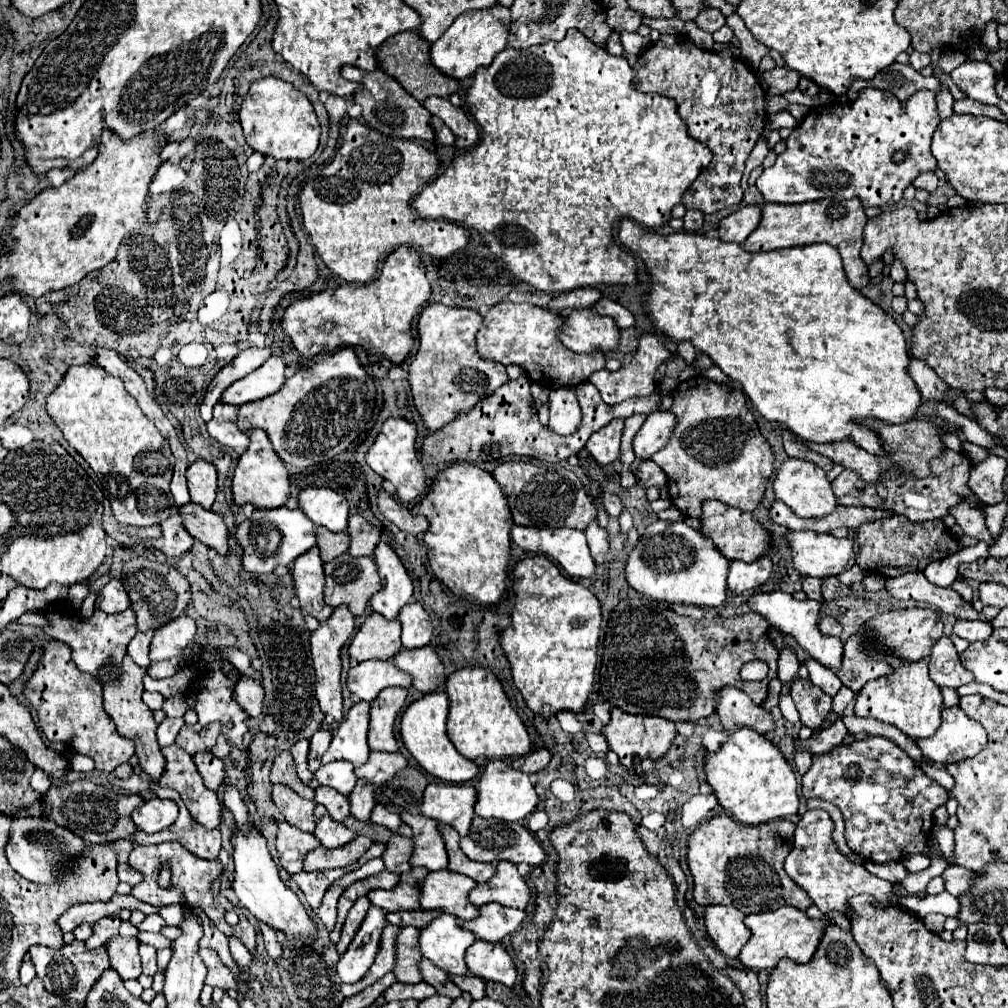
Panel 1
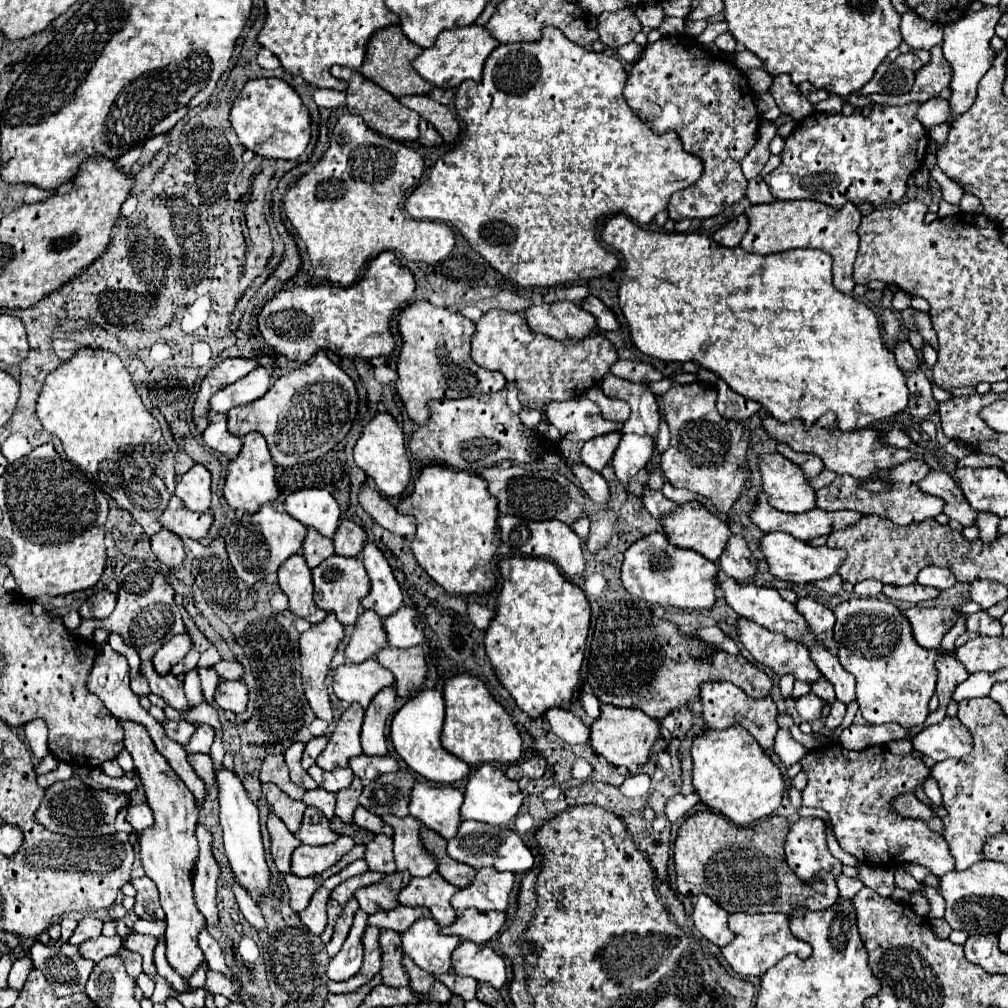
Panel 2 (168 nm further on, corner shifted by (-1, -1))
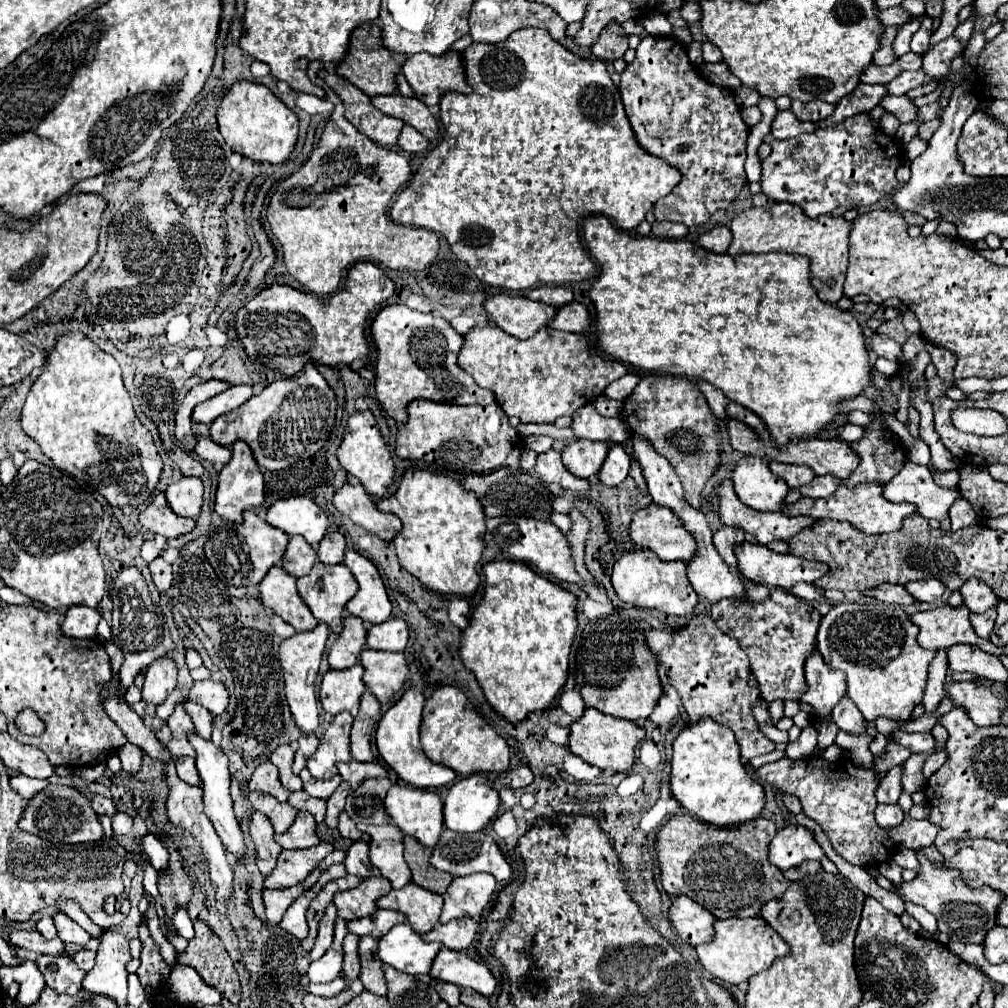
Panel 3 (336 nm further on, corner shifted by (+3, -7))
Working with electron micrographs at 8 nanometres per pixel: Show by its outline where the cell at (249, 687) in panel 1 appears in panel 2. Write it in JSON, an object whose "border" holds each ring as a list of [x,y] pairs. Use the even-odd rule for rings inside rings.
{"border":[[[221,680],[219,688],[217,688],[217,694],[215,694],[215,702],[223,710],[231,710],[235,714],[241,714],[241,712],[247,710],[249,688],[241,680],[235,680],[235,682]]]}

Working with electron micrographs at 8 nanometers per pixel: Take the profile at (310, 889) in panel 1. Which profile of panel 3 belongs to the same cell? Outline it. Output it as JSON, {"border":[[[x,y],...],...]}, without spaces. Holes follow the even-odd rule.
{"border":[[[301,884],[289,886],[289,888],[279,888],[279,890],[263,890],[261,896],[263,896],[267,920],[273,924],[279,924],[279,920],[283,918],[283,912],[291,906],[291,902],[295,900],[295,896],[299,896],[299,892],[305,892],[305,888]]]}

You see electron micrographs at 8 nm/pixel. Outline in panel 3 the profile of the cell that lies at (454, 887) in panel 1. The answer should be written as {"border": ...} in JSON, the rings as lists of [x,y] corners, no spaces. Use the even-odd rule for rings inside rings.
{"border":[[[405,884],[401,890],[391,890],[385,896],[381,896],[377,902],[377,908],[385,910],[397,910],[405,914],[407,924],[417,934],[427,934],[441,916],[443,898],[439,894],[431,894],[425,888],[419,888],[417,884]]]}

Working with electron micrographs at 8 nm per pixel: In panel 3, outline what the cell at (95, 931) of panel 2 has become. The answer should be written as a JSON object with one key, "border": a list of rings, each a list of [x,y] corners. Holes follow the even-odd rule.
{"border":[[[61,912],[53,916],[53,922],[55,922],[55,928],[57,928],[57,938],[61,938],[63,942],[87,944],[91,940],[91,936],[77,922],[73,922],[69,916],[65,916]]]}

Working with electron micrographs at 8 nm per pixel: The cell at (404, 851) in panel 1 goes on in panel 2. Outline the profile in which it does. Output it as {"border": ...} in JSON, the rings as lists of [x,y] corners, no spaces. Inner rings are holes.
{"border":[[[377,834],[373,842],[367,844],[365,860],[373,872],[391,874],[395,872],[395,860],[393,860],[393,838],[385,834]]]}

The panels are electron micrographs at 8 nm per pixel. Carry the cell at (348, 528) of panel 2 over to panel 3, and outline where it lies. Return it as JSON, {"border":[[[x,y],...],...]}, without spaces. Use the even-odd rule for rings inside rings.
{"border":[[[329,532],[317,546],[317,558],[323,564],[341,564],[345,552],[345,538],[341,532]]]}

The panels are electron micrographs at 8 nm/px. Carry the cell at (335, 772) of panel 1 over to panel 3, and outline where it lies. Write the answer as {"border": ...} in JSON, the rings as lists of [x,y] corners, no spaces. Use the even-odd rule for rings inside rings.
{"border":[[[305,768],[301,770],[299,778],[303,780],[303,790],[305,790],[309,796],[313,796],[313,798],[323,798],[323,800],[327,800],[327,796],[331,796],[331,792],[335,792],[335,788],[337,788],[339,782],[341,782],[339,776],[333,776],[331,780],[315,780],[315,778],[311,776],[311,772],[307,772]]]}

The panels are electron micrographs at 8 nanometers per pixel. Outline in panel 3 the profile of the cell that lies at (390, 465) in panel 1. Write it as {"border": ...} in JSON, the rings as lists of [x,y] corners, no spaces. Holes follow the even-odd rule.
{"border":[[[369,410],[349,416],[347,432],[337,448],[337,460],[347,474],[355,476],[365,486],[365,490],[371,496],[385,498],[389,494],[389,486],[393,484],[393,476],[395,476],[395,466],[393,466],[391,452],[387,450],[385,440],[377,428],[377,422]]]}

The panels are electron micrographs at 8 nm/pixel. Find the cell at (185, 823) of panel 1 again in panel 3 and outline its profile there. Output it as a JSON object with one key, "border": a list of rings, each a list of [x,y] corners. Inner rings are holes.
{"border":[[[79,790],[83,792],[89,800],[91,800],[91,808],[97,812],[97,814],[107,814],[107,816],[113,816],[117,812],[117,806],[113,804],[111,798],[105,798],[105,796],[99,796],[99,794],[91,794],[91,792],[85,792],[85,790]]]}

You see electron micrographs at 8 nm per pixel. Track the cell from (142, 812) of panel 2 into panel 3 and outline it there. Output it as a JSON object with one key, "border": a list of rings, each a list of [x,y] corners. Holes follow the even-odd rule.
{"border":[[[117,812],[115,816],[113,816],[113,832],[115,834],[129,834],[129,830],[131,830],[131,826],[133,826],[133,818],[131,816],[127,816],[127,814],[123,814],[123,812]]]}

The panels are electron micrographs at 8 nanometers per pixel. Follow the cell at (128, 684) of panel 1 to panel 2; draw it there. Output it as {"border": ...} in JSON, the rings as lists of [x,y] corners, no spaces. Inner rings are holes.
{"border":[[[119,720],[119,726],[125,730],[125,748],[135,760],[135,770],[143,782],[147,804],[153,808],[155,826],[151,830],[143,830],[139,834],[141,846],[141,862],[145,874],[155,882],[161,896],[161,906],[165,910],[167,920],[167,962],[169,966],[189,984],[189,978],[197,972],[197,968],[205,962],[205,956],[199,948],[199,932],[205,928],[205,918],[195,910],[193,902],[193,882],[189,880],[189,872],[195,864],[199,846],[195,842],[195,822],[197,822],[197,804],[193,794],[187,790],[183,780],[167,766],[165,758],[155,750],[147,728],[137,722]]]}

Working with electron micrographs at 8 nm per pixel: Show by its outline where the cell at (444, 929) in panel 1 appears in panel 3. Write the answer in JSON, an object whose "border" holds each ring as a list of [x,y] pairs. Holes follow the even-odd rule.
{"border":[[[397,924],[379,938],[377,958],[383,964],[397,968],[399,972],[417,976],[429,972],[439,948],[441,944],[423,942],[411,926]]]}

